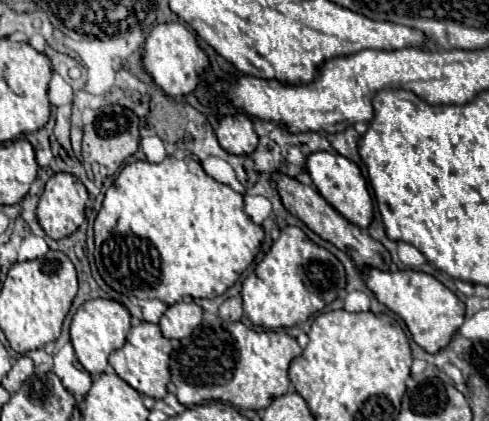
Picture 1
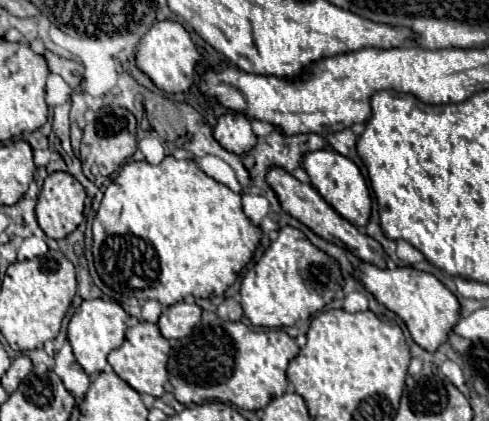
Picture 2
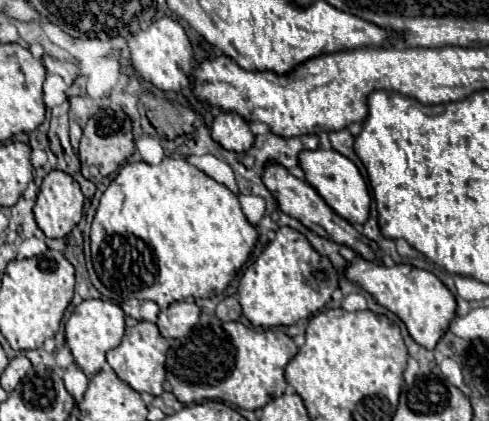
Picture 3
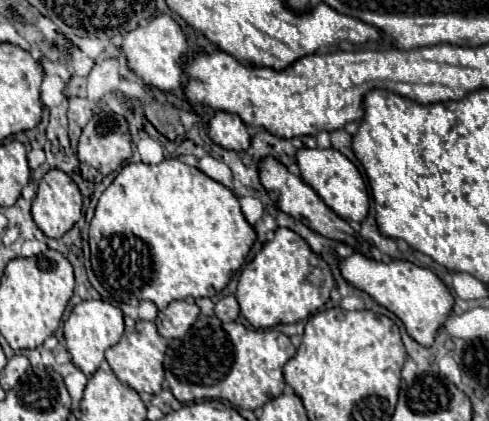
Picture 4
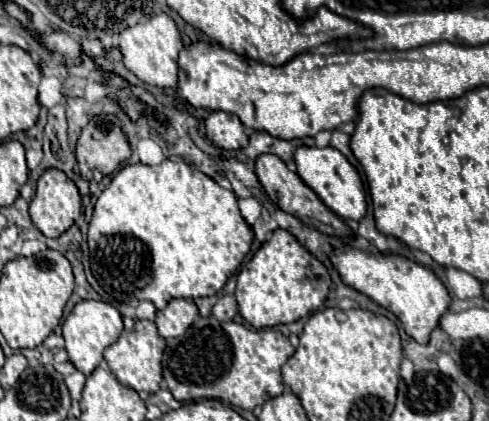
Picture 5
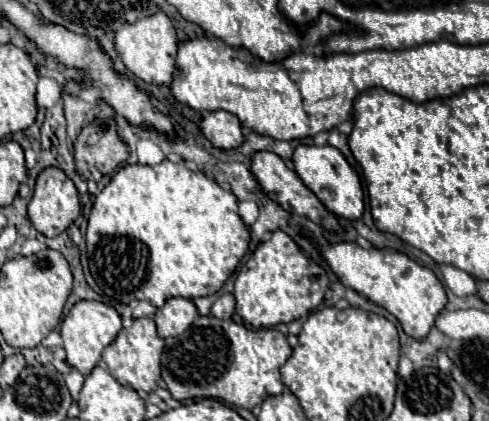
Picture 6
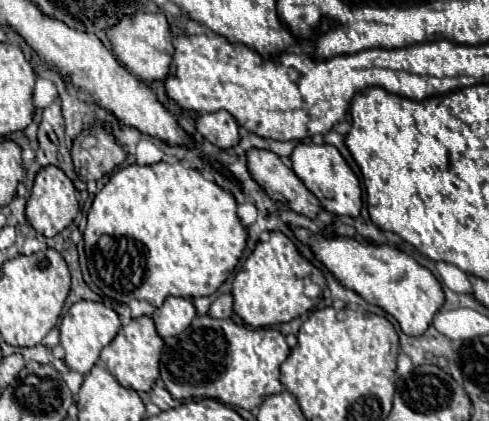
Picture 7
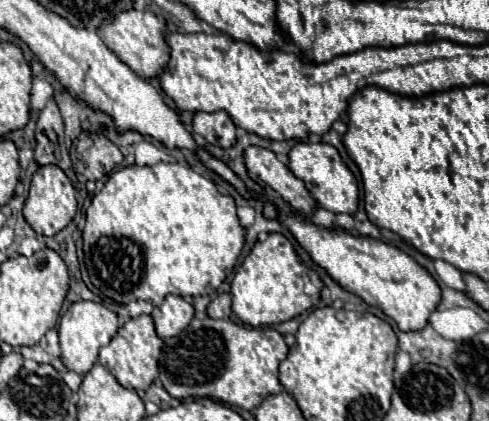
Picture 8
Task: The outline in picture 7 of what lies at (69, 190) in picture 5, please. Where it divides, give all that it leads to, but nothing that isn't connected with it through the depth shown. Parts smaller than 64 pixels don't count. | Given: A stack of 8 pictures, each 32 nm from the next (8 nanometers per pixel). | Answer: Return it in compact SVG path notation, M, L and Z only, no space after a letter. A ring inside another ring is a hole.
M46 166L36 174L34 180L34 188L32 188L32 196L26 204L26 218L28 222L34 226L36 232L40 232L42 236L50 238L60 234L78 214L80 206L78 206L78 198L76 198L76 188L72 184L72 180L56 166Z

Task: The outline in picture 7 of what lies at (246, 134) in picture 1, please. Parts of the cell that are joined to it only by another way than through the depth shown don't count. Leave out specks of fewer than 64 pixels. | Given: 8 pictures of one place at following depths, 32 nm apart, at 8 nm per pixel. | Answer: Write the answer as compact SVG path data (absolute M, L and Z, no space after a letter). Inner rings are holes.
M218 110L212 114L200 114L196 122L196 130L206 140L210 140L214 146L222 150L234 148L240 142L240 126L236 118L226 110Z

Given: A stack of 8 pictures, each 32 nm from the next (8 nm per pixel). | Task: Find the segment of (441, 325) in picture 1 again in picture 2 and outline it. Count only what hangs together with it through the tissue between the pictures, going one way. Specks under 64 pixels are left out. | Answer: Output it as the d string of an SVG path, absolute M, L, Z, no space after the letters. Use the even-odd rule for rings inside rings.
M360 264L356 266L356 278L366 286L368 292L374 294L374 298L384 304L388 310L398 314L404 324L408 326L412 340L422 346L428 352L436 352L440 344L444 344L454 330L454 326L460 322L460 302L458 298L432 274L420 272L414 268L394 268L394 270L380 270L372 264Z

